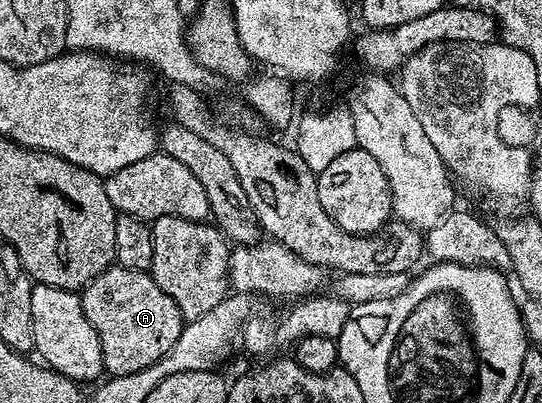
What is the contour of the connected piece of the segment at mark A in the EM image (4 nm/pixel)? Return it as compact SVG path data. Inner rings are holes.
M113 264L111 269L102 271L91 283L85 285L80 293L82 311L86 311L86 319L90 319L90 327L98 331L98 343L102 343L102 359L105 370L111 376L128 376L142 371L151 364L158 363L177 342L179 333L186 324L183 315L178 311L178 303L154 283L151 272L130 271Z

